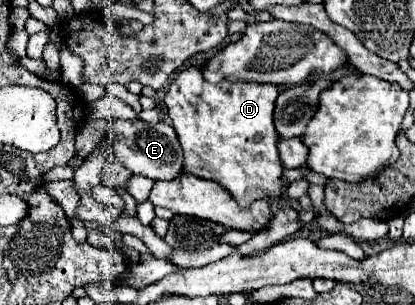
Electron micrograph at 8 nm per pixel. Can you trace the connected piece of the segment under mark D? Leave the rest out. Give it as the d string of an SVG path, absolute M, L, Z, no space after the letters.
M200 67L184 69L170 85L164 107L170 117L172 127L176 129L178 141L184 151L184 173L196 175L200 179L216 181L222 185L242 209L248 209L258 199L278 197L284 193L288 183L282 179L284 165L278 157L278 131L274 129L274 103L278 97L276 85L258 85L258 83L240 83L234 79L224 79L220 83L208 83L202 77Z

